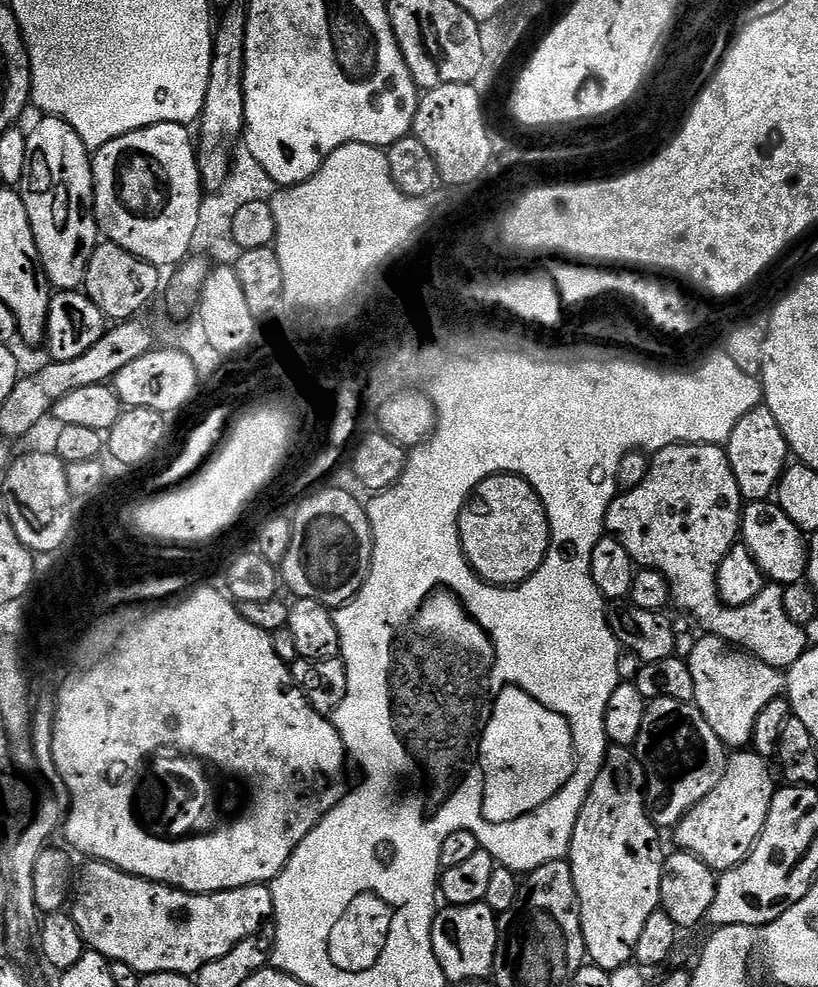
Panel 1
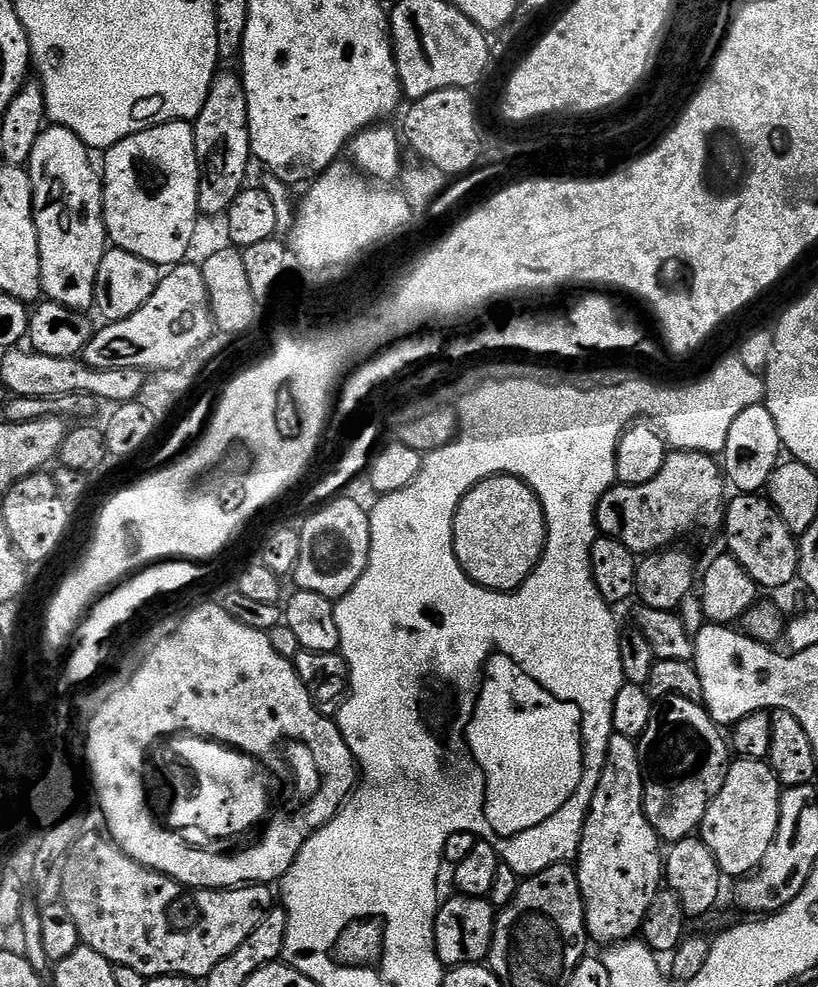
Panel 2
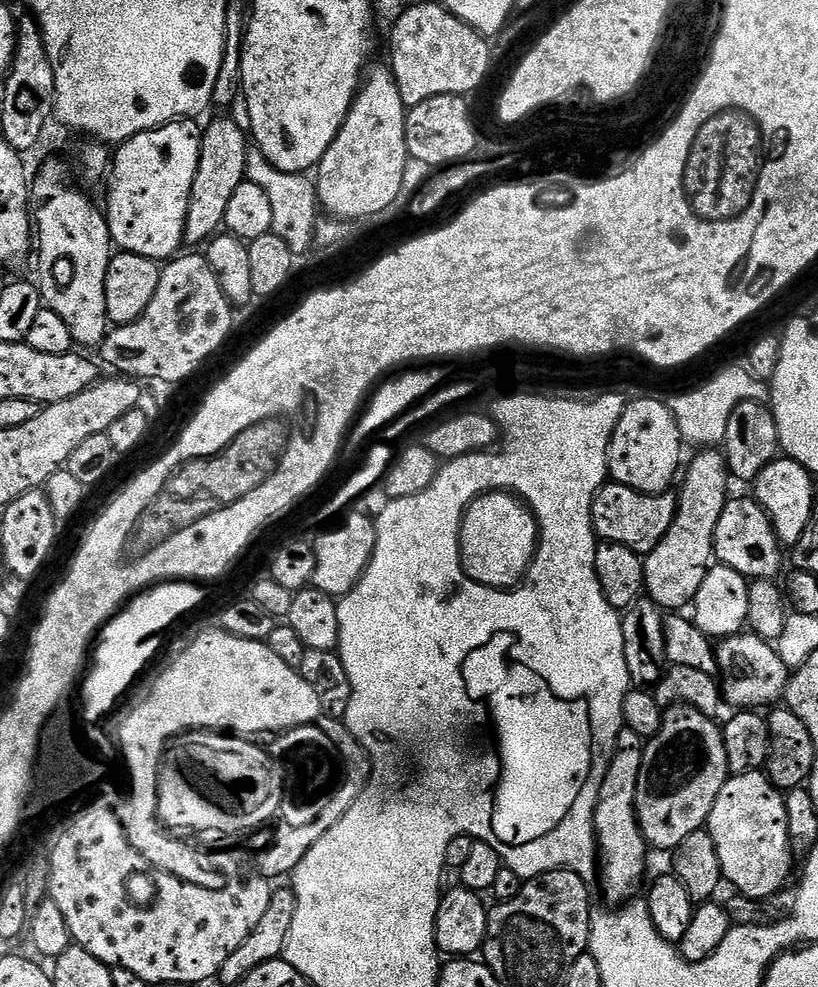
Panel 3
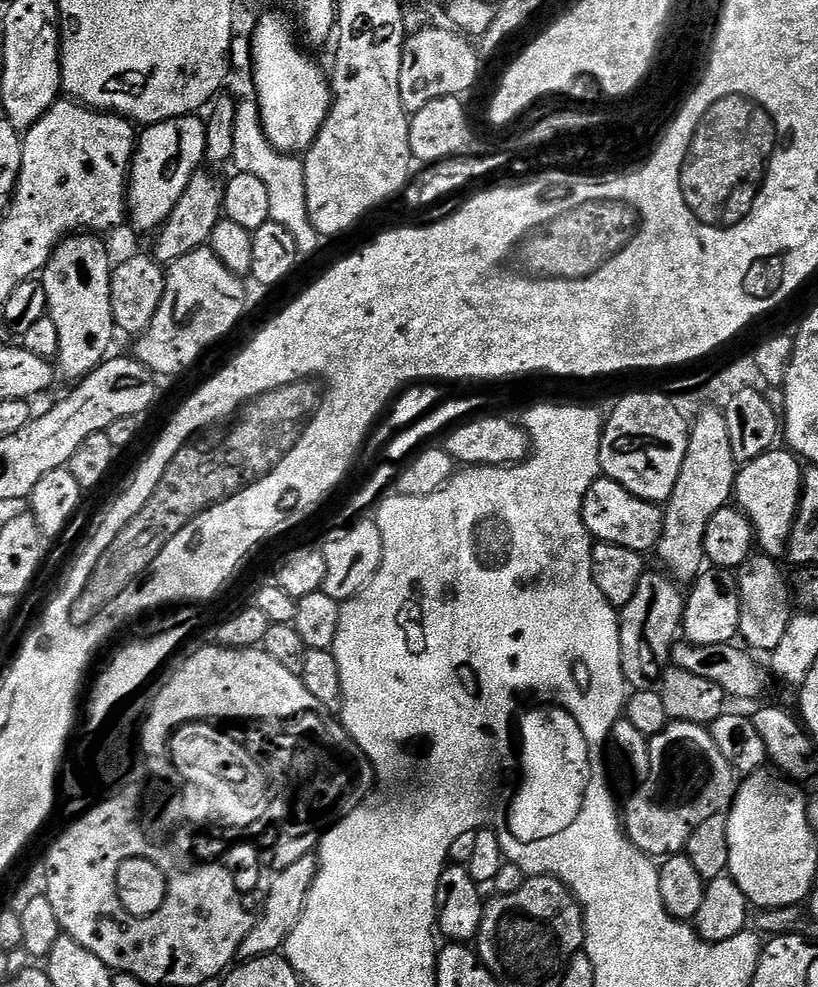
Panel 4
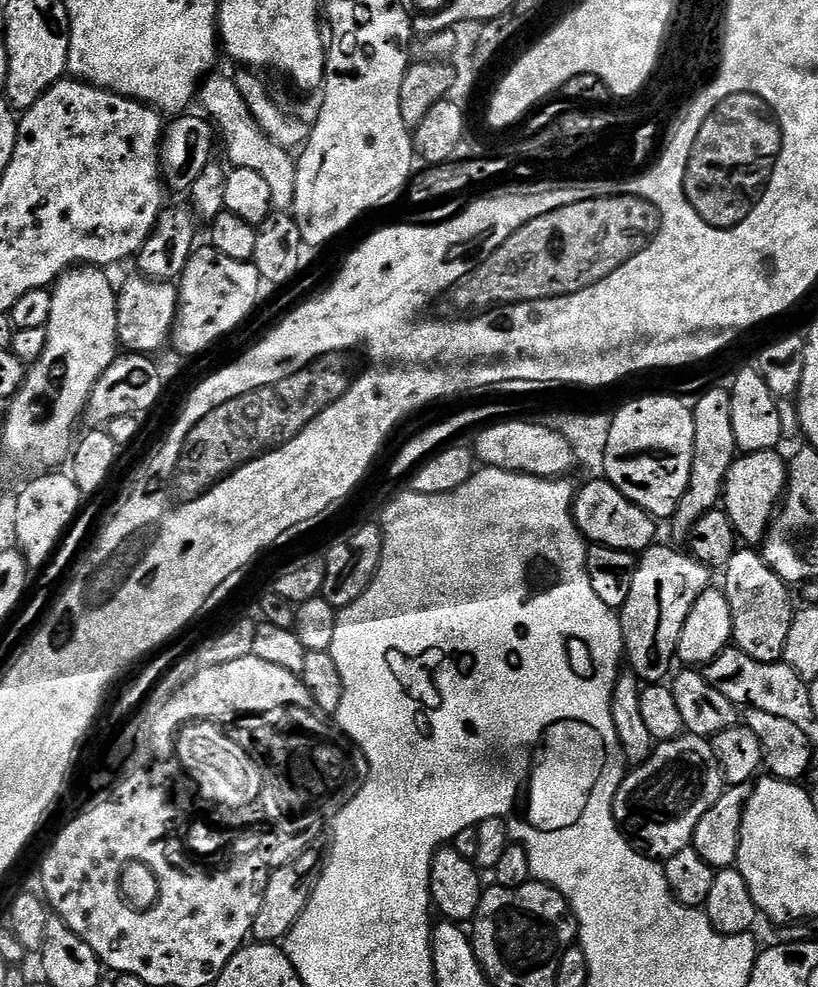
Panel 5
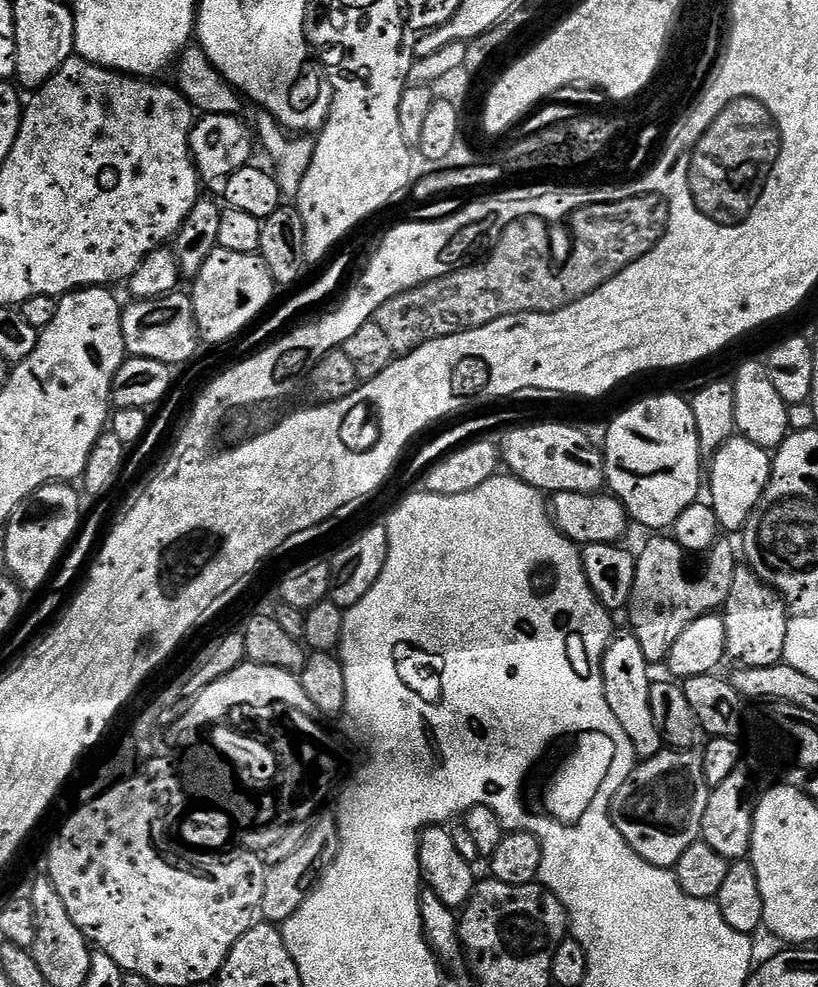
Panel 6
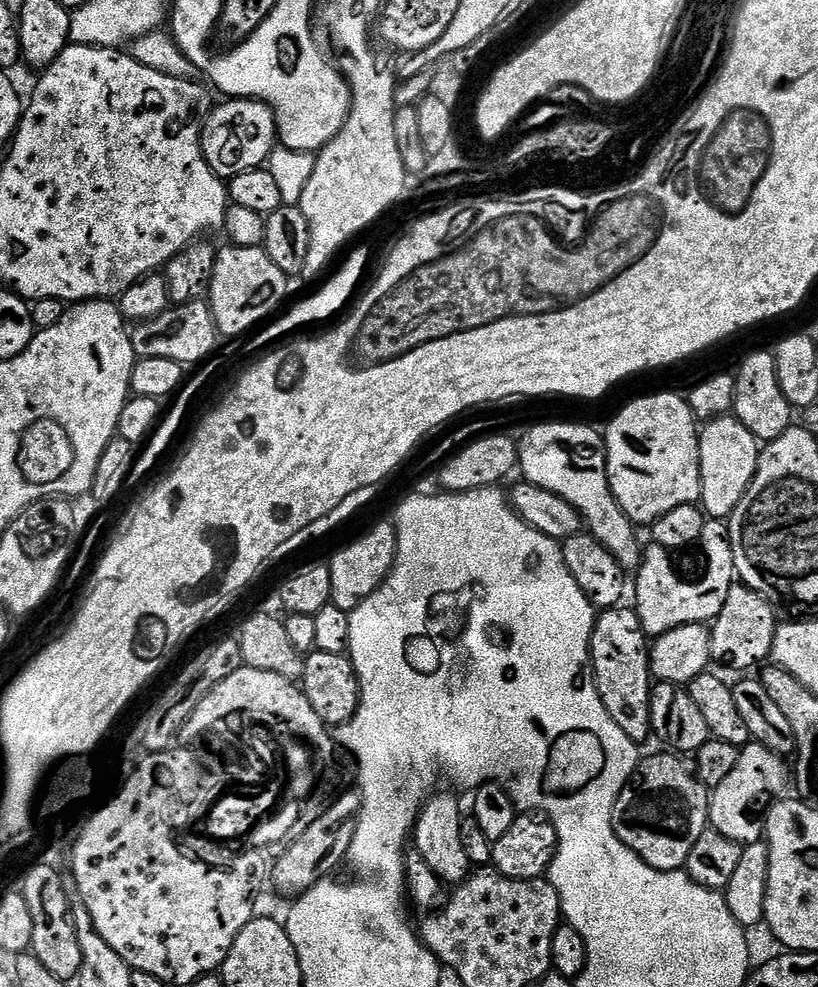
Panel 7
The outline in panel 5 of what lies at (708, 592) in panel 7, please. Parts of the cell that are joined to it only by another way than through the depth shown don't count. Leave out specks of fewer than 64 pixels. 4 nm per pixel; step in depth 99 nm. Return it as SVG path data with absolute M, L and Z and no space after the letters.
M663 542L653 544L639 557L630 598L626 598L618 612L626 664L633 668L629 669L637 680L650 685L669 679L672 663L675 665L678 660L676 651L682 626L686 626L694 602L713 583L712 576L713 569L707 564L700 564L687 551L667 548Z

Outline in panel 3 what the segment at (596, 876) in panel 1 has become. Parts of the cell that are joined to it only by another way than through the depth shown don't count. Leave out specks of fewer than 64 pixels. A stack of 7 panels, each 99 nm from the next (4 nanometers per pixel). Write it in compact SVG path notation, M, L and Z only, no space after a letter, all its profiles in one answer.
M627 730L621 731L616 740L619 751L608 763L602 786L598 790L598 802L594 814L596 846L598 849L598 885L609 900L609 905L623 906L637 895L644 880L644 867L648 864L650 845L645 842L636 820L636 783L642 770L645 741Z

